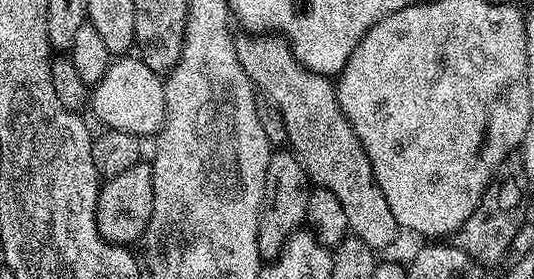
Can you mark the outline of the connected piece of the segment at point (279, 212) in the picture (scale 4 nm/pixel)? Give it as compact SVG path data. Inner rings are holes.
M286 148L271 153L262 197L262 215L258 221L258 251L262 259L277 258L286 241L303 229L311 189L310 175L302 167L297 154Z

